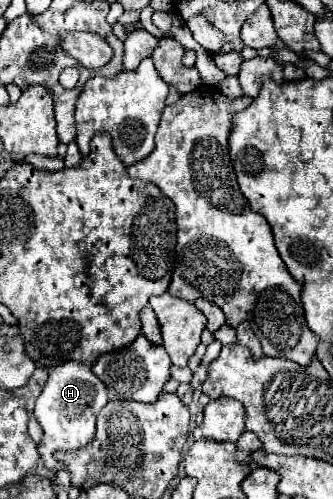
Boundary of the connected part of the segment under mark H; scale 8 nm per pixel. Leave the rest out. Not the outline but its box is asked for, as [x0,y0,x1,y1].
[34,361,108,471]

